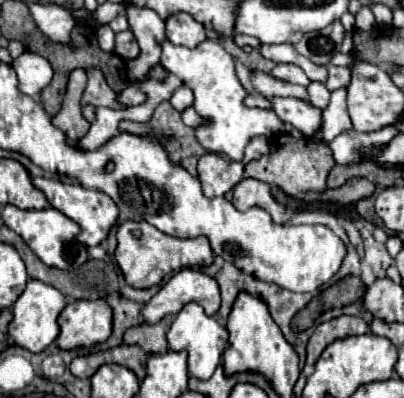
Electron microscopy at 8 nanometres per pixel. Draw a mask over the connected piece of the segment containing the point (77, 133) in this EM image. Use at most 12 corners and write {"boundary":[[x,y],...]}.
{"boundary":[[71,71],[61,111],[53,125],[71,141],[89,131],[81,115],[87,75]]}

